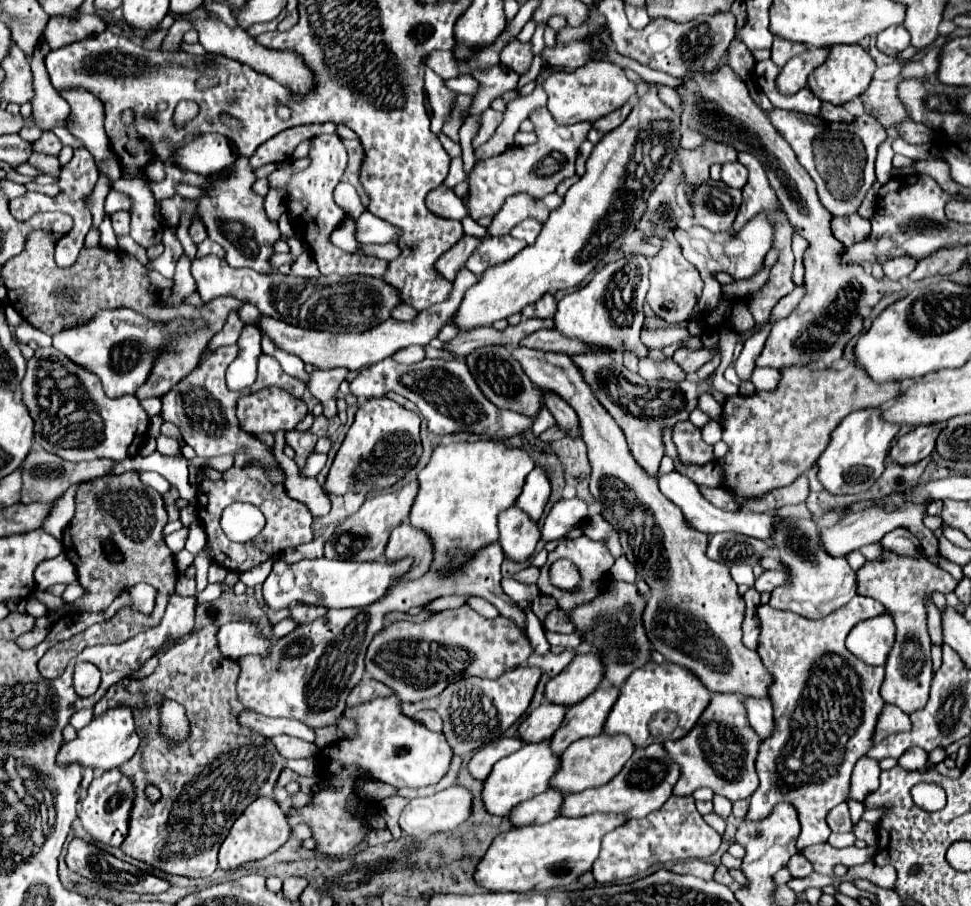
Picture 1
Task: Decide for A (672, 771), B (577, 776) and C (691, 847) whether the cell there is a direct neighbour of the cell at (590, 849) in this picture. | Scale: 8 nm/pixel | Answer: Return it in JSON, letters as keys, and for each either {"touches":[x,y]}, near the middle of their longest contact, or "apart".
{"A":{"touches":[596,812]},"B":"apart","C":{"touches":[602,840]}}

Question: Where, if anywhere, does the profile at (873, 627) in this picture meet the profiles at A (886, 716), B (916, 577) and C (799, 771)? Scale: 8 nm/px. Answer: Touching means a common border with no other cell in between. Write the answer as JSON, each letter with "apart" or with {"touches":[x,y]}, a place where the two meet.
{"A":"apart","B":{"touches":[894,640]},"C":{"touches":[853,653]}}

